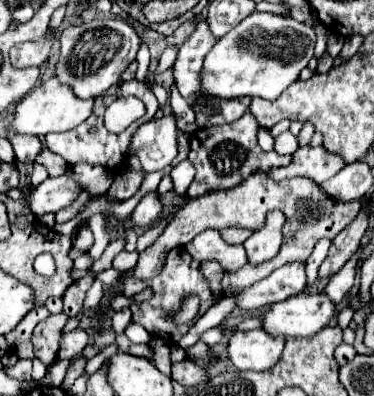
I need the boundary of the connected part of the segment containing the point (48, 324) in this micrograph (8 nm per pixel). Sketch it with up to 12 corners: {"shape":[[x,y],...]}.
{"shape":[[65,313],[41,321],[31,337],[33,353],[51,365],[59,351]]}

